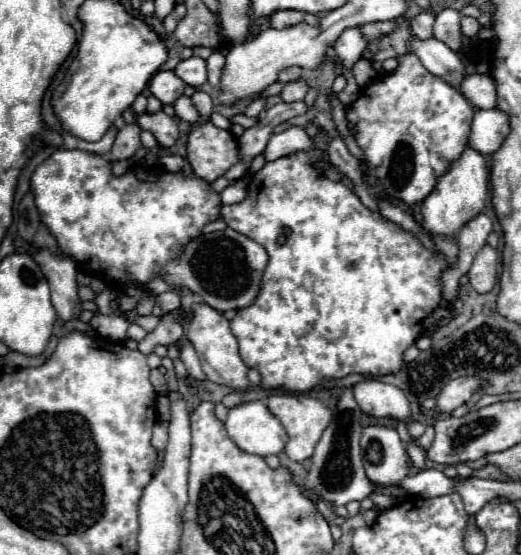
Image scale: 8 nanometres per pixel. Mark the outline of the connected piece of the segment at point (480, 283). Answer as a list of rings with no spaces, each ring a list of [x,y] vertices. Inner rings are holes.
[[[485,245],[473,259],[469,269],[469,283],[477,293],[489,293],[497,281],[497,251],[491,245]]]

